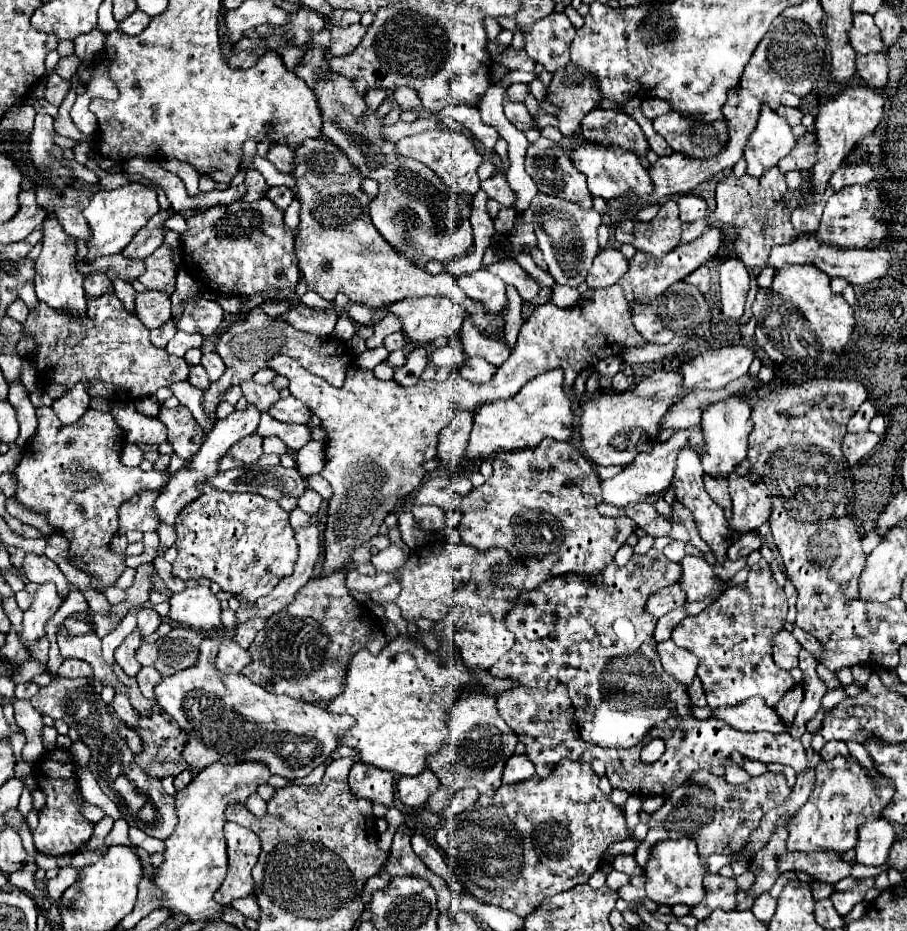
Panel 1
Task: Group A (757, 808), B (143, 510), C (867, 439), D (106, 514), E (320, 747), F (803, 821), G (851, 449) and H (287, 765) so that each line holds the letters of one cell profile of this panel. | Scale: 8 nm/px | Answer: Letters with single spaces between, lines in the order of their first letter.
A
B
C G
D
E H
F

